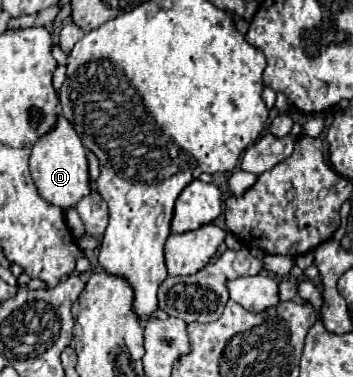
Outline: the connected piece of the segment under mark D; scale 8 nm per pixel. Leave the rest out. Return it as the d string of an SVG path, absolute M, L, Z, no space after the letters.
M58 114L54 128L34 144L32 156L30 156L30 172L32 172L34 184L40 192L40 196L46 202L50 202L50 204L54 204L62 210L76 206L76 202L80 198L90 194L86 148L82 146L82 142L80 142L76 130L72 128L72 124L62 114Z

